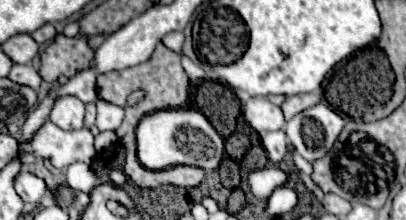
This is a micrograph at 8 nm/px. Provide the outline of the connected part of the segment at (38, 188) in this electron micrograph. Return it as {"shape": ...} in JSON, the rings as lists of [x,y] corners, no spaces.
{"shape":[[[22,170],[20,176],[16,178],[16,192],[26,204],[40,204],[40,200],[48,192],[48,188],[46,188],[46,182],[42,178]]]}

